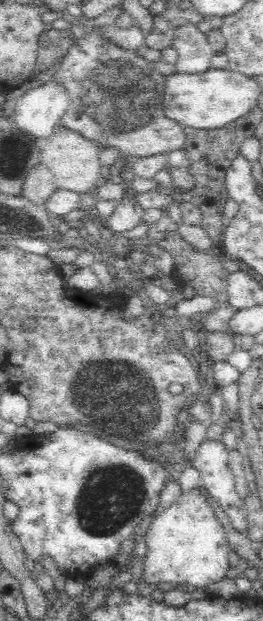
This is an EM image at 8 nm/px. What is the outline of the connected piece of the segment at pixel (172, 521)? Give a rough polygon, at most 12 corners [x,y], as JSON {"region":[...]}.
{"region":[[193,489],[143,539],[148,585],[209,589],[232,550]]}

